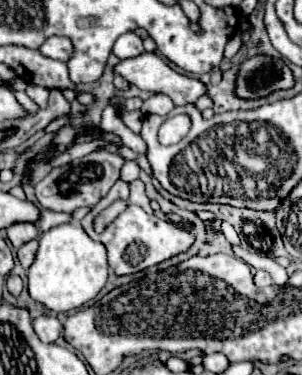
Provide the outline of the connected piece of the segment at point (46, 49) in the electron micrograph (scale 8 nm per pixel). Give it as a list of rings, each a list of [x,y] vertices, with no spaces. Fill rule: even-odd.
[[[50,36],[40,46],[40,52],[46,54],[48,58],[56,58],[56,60],[68,62],[70,56],[72,56],[72,52],[74,52],[74,46],[72,46],[70,38],[66,38],[66,36]]]

